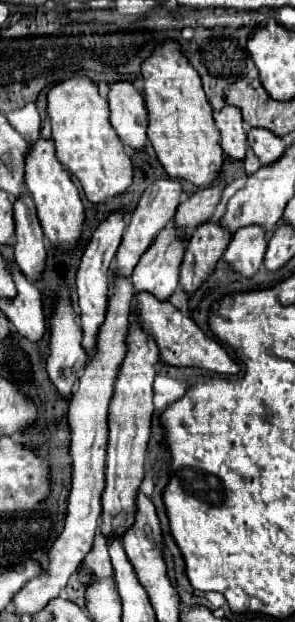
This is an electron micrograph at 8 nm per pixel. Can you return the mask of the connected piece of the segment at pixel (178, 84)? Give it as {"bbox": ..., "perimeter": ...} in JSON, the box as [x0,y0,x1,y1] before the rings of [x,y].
{"bbox":[142,41,224,187],"perimeter":[[[168,41],[158,47],[142,65],[144,101],[148,109],[148,139],[172,179],[190,181],[194,187],[212,185],[222,169],[224,151],[212,119],[212,107],[204,95],[202,81],[188,59],[178,51],[178,43]]]}

